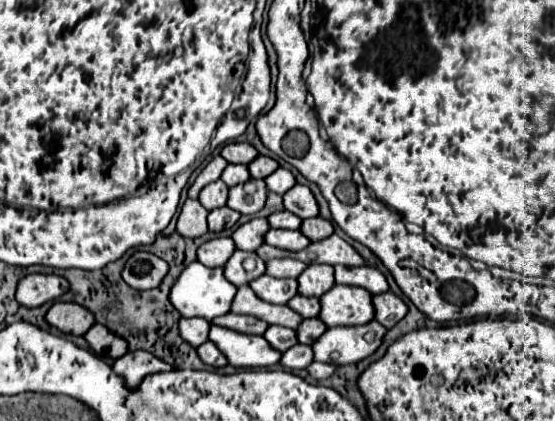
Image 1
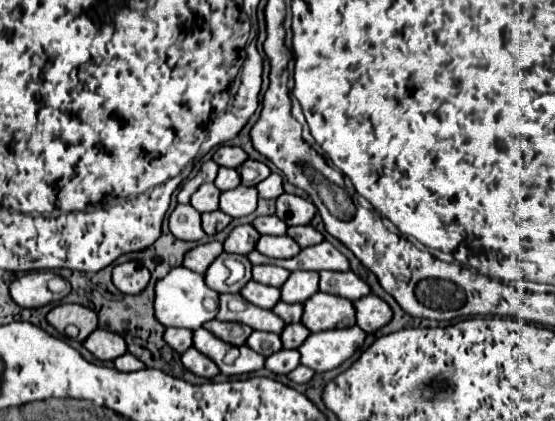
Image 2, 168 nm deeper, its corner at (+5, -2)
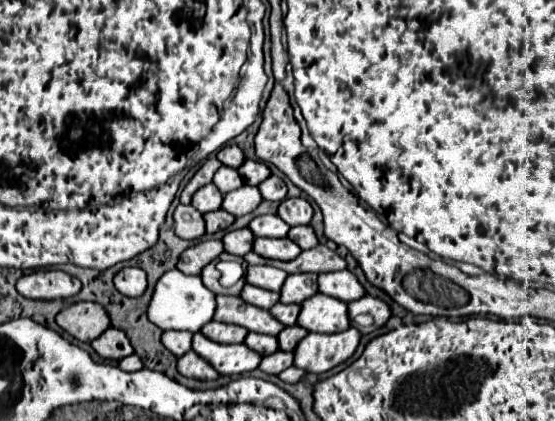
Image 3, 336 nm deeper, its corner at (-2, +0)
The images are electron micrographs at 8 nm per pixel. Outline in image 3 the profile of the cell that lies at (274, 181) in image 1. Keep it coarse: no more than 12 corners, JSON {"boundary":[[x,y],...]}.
{"boundary":[[269,176],[259,184],[263,198],[281,202],[287,194],[285,182]]}

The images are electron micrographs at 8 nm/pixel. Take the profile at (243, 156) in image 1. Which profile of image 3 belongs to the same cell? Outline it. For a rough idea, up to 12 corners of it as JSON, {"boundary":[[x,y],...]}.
{"boundary":[[225,146],[217,160],[225,166],[239,168],[245,160],[239,146]]}

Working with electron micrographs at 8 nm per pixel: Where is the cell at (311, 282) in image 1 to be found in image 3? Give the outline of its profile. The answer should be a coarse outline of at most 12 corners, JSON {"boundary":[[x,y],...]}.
{"boundary":[[291,274],[283,304],[301,304],[317,292],[317,274]]}

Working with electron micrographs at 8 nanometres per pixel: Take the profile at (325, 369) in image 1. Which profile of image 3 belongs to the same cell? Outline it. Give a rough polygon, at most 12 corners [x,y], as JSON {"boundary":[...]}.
{"boundary":[[297,366],[283,370],[279,374],[283,382],[297,384],[305,370]]}

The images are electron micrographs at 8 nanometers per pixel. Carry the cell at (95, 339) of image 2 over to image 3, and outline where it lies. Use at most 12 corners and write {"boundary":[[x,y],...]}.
{"boundary":[[105,330],[91,346],[101,358],[121,360],[133,354],[129,338]]}

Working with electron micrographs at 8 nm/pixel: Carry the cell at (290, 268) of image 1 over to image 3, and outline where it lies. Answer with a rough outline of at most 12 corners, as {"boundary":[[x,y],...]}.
{"boundary":[[247,266],[247,284],[281,290],[287,274],[273,266]]}

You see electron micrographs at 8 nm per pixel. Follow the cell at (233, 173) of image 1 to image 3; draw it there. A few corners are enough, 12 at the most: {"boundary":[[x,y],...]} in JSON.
{"boundary":[[221,166],[213,184],[227,194],[243,186],[235,168]]}

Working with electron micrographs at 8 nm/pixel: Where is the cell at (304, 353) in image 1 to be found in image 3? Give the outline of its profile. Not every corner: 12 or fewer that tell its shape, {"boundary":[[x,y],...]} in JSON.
{"boundary":[[291,352],[263,356],[259,370],[279,374],[293,364]]}

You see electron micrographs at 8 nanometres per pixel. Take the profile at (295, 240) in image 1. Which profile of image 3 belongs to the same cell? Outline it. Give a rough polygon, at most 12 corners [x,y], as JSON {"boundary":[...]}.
{"boundary":[[255,238],[253,252],[293,260],[301,248],[289,238]]}

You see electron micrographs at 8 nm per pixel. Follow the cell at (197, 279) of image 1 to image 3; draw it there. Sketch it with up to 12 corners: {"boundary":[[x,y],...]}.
{"boundary":[[177,268],[159,278],[147,308],[161,330],[199,332],[215,294]]}

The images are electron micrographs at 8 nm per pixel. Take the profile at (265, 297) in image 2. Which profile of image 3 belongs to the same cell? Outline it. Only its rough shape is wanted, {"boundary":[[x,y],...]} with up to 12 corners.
{"boundary":[[247,284],[241,300],[269,310],[279,302],[279,294]]}

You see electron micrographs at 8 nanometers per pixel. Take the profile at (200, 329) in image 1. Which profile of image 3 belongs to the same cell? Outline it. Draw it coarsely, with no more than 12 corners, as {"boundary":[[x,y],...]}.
{"boundary":[[163,332],[161,342],[173,356],[191,350],[191,332]]}

